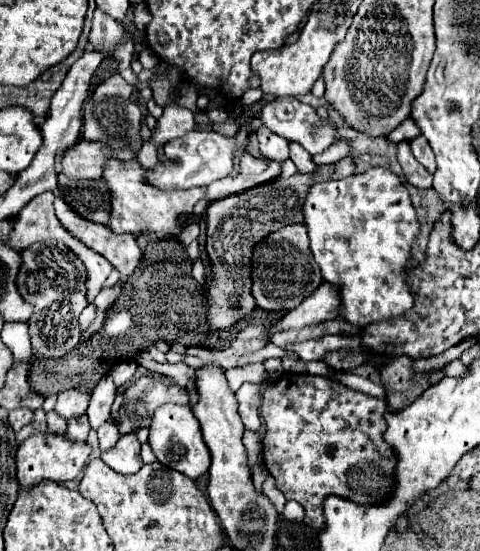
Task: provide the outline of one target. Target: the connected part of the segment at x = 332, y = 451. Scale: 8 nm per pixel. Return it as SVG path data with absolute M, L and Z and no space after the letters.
M284 373L276 383L268 385L262 395L260 415L266 423L266 435L262 439L262 459L268 473L276 479L276 487L286 499L298 501L306 515L304 523L322 529L324 521L324 499L330 495L346 497L356 505L380 505L394 491L394 449L382 439L386 431L386 401L370 397L360 391L342 387L338 381L308 375L308 373Z

